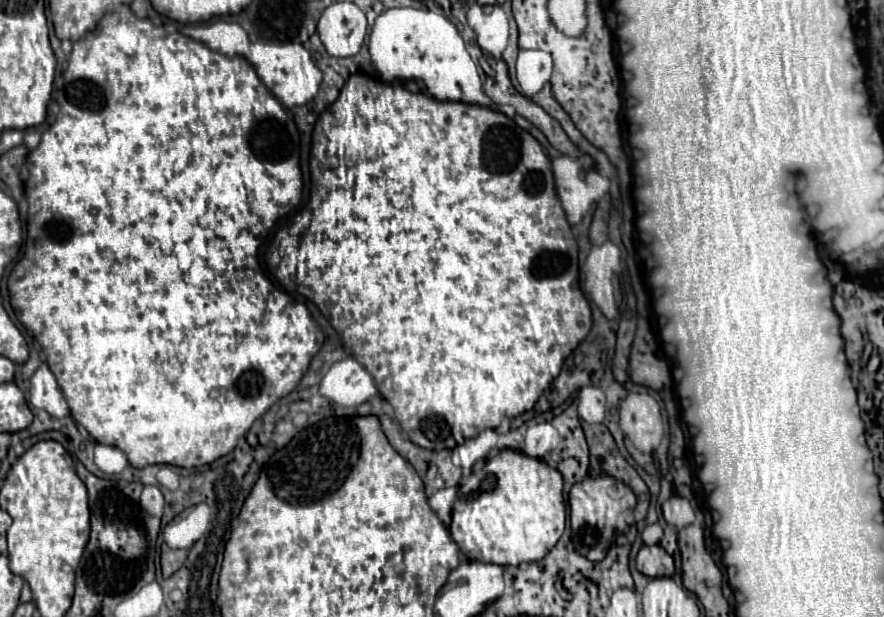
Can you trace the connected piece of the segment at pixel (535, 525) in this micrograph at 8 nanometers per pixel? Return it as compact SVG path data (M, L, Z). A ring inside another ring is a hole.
M502 449L458 487L450 535L468 559L498 565L540 561L562 537L567 517L563 477L542 459Z

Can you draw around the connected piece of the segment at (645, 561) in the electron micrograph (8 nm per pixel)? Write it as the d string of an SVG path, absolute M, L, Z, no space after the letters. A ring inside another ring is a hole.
M644 545L636 557L636 569L648 577L672 577L674 561L660 545Z

